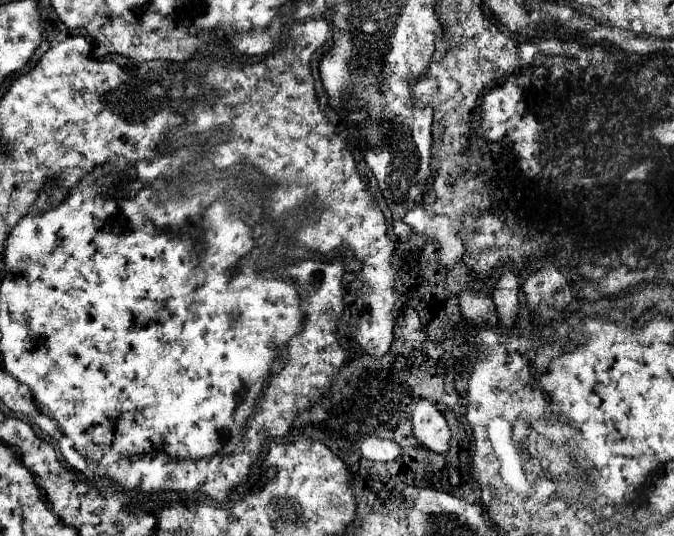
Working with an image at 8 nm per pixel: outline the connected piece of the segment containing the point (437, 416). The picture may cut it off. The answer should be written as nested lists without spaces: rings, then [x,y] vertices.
[[[421,401],[411,415],[413,421],[413,435],[427,445],[427,449],[437,451],[437,453],[447,453],[449,451],[449,441],[451,441],[451,431],[447,427],[445,417],[441,411],[431,405],[429,401]]]

